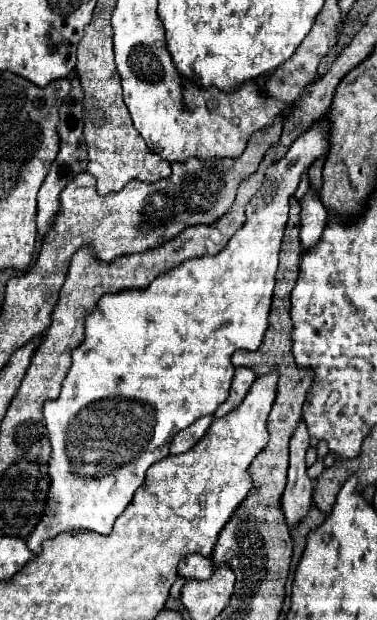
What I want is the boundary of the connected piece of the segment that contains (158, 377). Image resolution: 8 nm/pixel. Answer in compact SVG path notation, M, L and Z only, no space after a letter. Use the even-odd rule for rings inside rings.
M323 119L315 121L311 125L311 129L305 131L305 135L301 135L287 151L287 155L283 159L279 159L277 163L273 163L267 169L265 175L265 183L263 187L255 193L255 197L251 199L251 203L247 205L245 211L245 223L243 227L231 237L231 241L225 245L225 249L213 257L195 257L189 261L183 261L179 267L175 267L173 271L167 271L163 275L159 275L147 289L127 289L127 291L119 291L119 293L109 293L103 295L97 303L97 307L87 315L85 321L85 341L73 351L73 357L79 359L79 365L71 365L63 387L61 387L61 395L57 397L57 401L47 401L43 415L45 415L45 425L49 429L49 437L51 437L51 461L49 461L49 473L51 473L51 489L49 489L49 499L47 499L47 509L45 509L45 517L39 521L39 525L35 527L35 531L27 537L27 545L29 549L39 555L39 551L43 549L43 541L51 539L59 533L71 533L71 531L79 531L79 529L89 529L89 531L97 531L97 533L111 533L111 527L115 523L115 519L127 509L127 505L133 499L133 493L143 485L145 481L145 471L159 459L169 455L169 443L171 439L181 431L187 429L193 421L197 421L203 415L213 415L217 411L217 407L229 397L229 387L233 381L233 363L231 363L231 355L239 349L245 351L255 351L255 347L261 345L263 335L267 331L267 317L269 317L269 307L271 307L271 297L273 297L273 287L275 287L275 271L277 271L277 255L279 255L279 245L281 245L281 237L287 225L287 213L289 213L289 201L293 197L293 193L299 187L301 175L319 159L319 157L327 157L329 153L329 125L327 129L323 129Z

